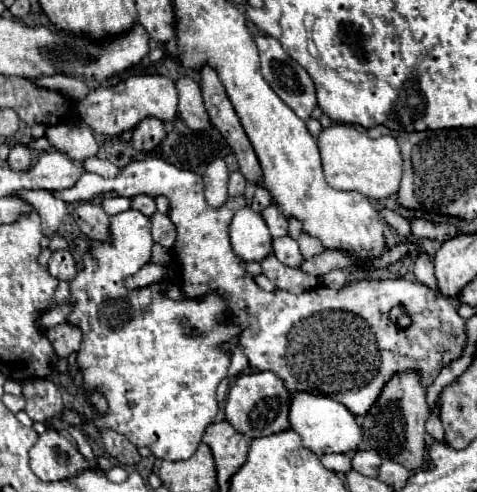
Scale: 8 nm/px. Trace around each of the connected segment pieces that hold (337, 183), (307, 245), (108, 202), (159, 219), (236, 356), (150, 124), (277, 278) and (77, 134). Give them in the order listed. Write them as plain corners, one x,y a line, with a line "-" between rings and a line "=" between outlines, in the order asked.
333,124
321,132
317,138
325,180
337,190
355,190
371,200
385,200
391,194
399,192
399,182
403,174
403,160
393,136
369,138
365,132
359,132
355,126
=
301,234
299,236
299,248
301,248
301,254
305,256
305,258
313,258
313,256
317,256
317,254
321,254
323,250
325,250
325,246
321,244
321,240
319,238
313,238
313,236
309,236
309,234
=
105,196
105,198
103,198
103,210
105,210
109,216
119,214
119,212
125,212
129,206
131,206
131,198
121,198
121,196
117,196
117,198
=
155,212
151,216
151,236
157,244
161,244
163,248
167,250
173,250
175,248
175,242
177,242
177,230
175,230
175,224
169,220
167,214
159,214
=
225,344
225,348
231,350
231,366
229,366
229,374
227,376
233,380
243,370
249,368
249,362
247,362
247,358
245,358
245,354
243,354
243,350
241,350
239,344
=
145,118
133,130
131,146
135,150
151,150
165,138
165,126
159,118
=
269,254
263,262
261,262
263,274
281,290
293,292
293,294
301,294
305,290
311,290
317,286
317,278
299,270
299,268
289,268
283,266
275,254
=
85,124
49,126
45,138
51,142
53,148
65,152
75,162
83,162
87,156
95,156
99,148
93,130

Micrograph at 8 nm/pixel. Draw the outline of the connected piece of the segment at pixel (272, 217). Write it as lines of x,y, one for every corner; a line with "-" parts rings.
267,206
267,210
261,212
267,226
269,226
269,232
273,238
279,238
279,236
287,236
287,228
289,228
289,218
285,218
277,206

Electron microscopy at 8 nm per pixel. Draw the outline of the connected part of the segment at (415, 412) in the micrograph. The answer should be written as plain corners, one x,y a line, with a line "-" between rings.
405,370
405,372
395,374
385,384
377,402
365,414
363,432
369,438
371,448
375,448
383,460
393,460
393,462
407,466
409,470
415,470
425,462
425,448
427,448
425,420
427,416
429,416
429,406
427,406
425,388
421,384
421,374
419,370

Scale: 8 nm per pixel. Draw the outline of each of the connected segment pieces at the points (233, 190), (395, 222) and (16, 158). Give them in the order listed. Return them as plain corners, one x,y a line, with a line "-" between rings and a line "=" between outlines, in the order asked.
231,172
231,176
229,176
229,196
243,194
245,186
247,186
245,176
241,172
=
379,204
379,210
381,210
381,218
383,218
389,226
393,226
401,236
409,236
409,234
411,234
409,222
407,222
401,214
397,214
397,212
393,212
393,210
387,210
387,208
383,208
381,204
=
17,144
17,146
11,148
11,154
9,154
7,162
9,162
9,166
13,170
29,170
31,164
33,164
31,150
27,146
23,146
23,144

